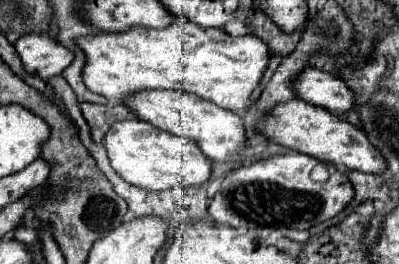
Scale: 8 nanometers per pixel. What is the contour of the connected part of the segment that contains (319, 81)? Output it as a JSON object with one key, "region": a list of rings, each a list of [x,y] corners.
{"region":[[[311,66],[297,78],[293,90],[301,100],[323,106],[335,114],[345,114],[355,108],[355,94],[339,76]]]}

